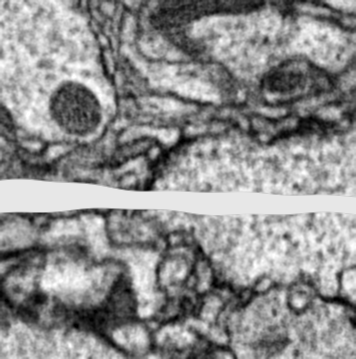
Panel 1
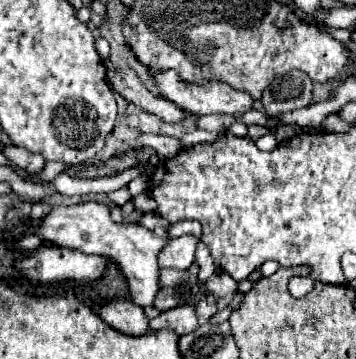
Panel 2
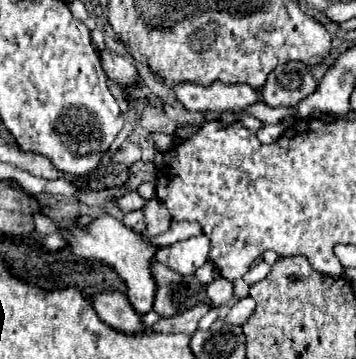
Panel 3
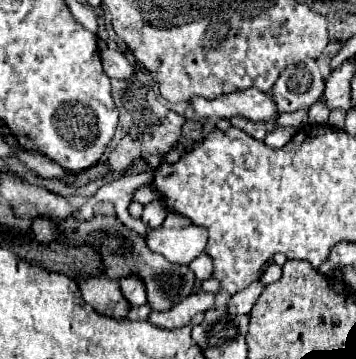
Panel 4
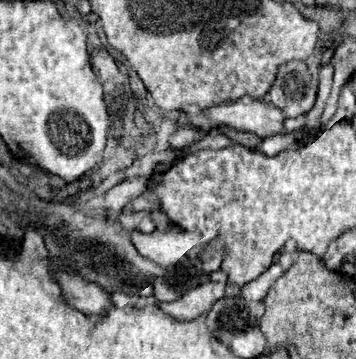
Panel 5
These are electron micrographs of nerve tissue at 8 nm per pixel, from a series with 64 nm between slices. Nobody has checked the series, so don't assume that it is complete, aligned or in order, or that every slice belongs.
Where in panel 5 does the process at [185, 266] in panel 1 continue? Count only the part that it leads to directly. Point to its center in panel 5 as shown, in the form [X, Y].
[175, 246]

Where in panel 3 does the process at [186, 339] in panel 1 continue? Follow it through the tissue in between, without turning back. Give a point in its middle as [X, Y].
[188, 322]

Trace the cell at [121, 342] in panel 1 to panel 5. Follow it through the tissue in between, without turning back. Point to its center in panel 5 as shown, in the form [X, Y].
[80, 294]

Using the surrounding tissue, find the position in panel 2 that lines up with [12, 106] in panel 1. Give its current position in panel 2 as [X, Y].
[11, 125]

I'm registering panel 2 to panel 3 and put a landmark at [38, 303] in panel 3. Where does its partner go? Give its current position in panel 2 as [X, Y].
[34, 297]

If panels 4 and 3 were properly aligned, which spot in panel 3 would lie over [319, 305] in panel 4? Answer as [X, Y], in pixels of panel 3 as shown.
[315, 299]

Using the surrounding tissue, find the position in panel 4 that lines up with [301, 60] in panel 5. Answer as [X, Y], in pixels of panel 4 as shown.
[309, 52]

